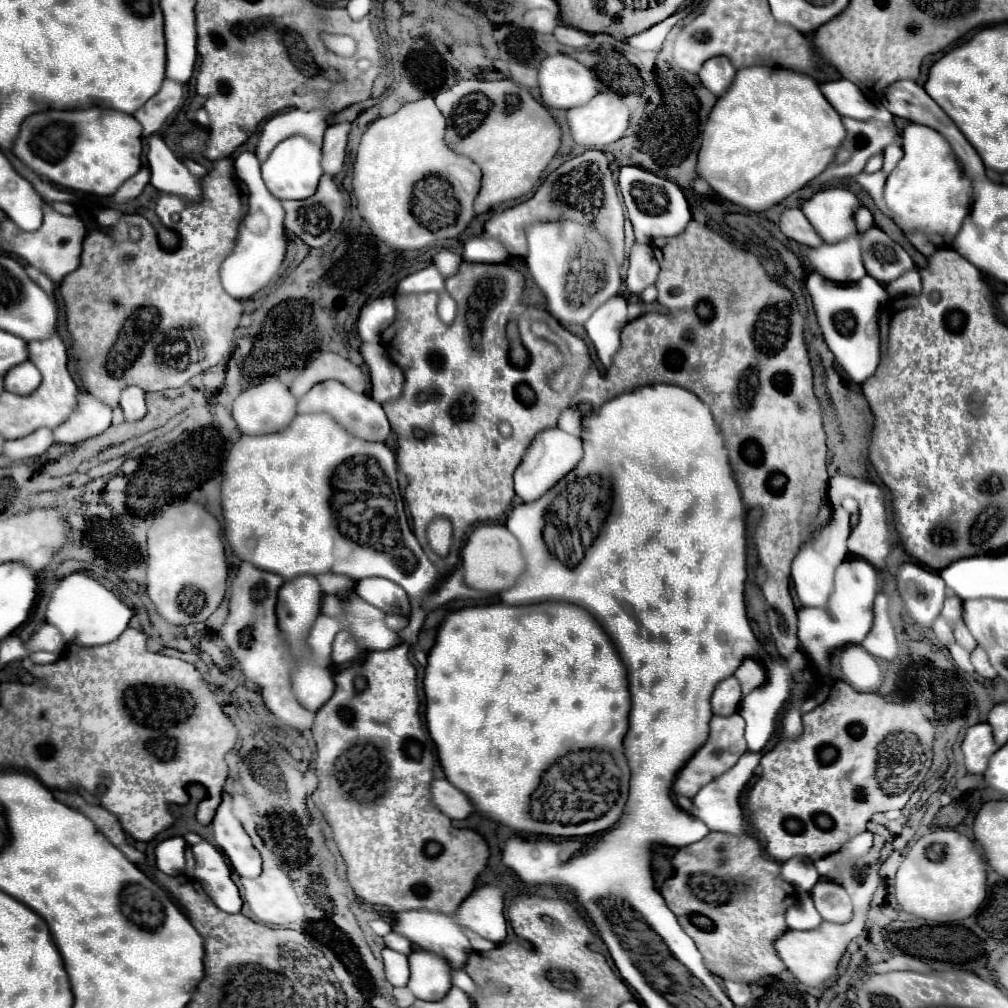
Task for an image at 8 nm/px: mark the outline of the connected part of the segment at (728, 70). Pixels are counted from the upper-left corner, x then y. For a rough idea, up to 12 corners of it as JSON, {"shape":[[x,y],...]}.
{"shape":[[712,57],[698,73],[716,97],[726,93],[736,69],[726,57]]}

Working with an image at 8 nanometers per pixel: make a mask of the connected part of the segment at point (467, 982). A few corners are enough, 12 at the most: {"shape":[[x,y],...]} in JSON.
{"shape":[[452,967],[452,985],[458,985],[468,995],[474,993],[470,975]]}

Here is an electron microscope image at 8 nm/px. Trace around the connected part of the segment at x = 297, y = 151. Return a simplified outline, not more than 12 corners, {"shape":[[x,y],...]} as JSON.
{"shape":[[290,137],[262,163],[276,199],[314,195],[320,145]]}

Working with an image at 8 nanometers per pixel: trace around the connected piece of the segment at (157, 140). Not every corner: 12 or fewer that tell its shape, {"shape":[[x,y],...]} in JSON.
{"shape":[[152,135],[150,183],[188,201],[202,197],[200,177]]}

